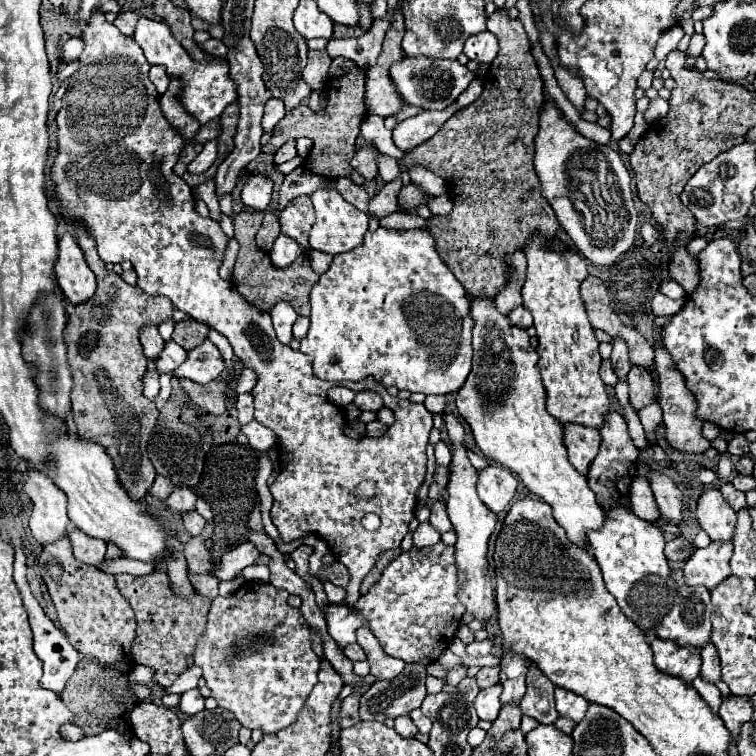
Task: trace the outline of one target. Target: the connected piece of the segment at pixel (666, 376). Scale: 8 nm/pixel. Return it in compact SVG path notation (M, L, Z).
M659 342L655 348L655 362L657 362L657 374L659 374L659 404L663 408L663 422L665 422L665 432L667 440L673 448L689 452L689 454L703 454L711 444L701 436L701 426L699 420L695 420L695 400L691 400L691 394L687 392L687 386L683 384L683 376L671 368L671 356L663 350L663 344Z

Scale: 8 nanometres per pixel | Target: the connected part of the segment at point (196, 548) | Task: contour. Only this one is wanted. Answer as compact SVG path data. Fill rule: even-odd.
M207 524L199 536L191 538L183 552L187 558L187 566L193 574L207 574L213 568L213 558L209 554L209 550L205 548L205 541L210 539L214 534L214 525Z

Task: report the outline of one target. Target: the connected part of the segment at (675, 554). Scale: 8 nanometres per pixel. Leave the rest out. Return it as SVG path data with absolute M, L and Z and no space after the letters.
M679 536L677 540L667 542L665 556L671 564L679 564L679 562L685 562L691 556L691 550L693 550L693 546L683 536Z

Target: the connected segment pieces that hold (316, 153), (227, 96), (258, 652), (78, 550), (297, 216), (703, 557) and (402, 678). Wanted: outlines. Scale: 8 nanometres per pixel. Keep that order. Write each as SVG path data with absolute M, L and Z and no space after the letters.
M353 68L351 74L333 78L327 84L327 96L329 104L323 112L313 112L309 106L301 104L293 110L289 110L273 128L273 136L267 142L267 146L261 146L261 152L265 154L275 154L277 148L281 146L281 140L297 140L301 136L309 136L313 140L313 148L307 156L307 170L325 176L329 180L335 178L351 178L355 184L363 184L365 180L351 168L351 156L357 150L355 140L359 136L359 124L365 118L365 104L363 104L363 94L365 94L365 72L361 68Z
M139 18L137 26L135 26L135 34L133 40L141 46L145 58L149 64L157 64L157 66L165 66L167 76L169 78L177 78L181 88L177 92L177 98L181 100L183 108L195 118L199 120L199 124L209 124L215 118L219 118L223 114L223 110L237 100L237 84L229 74L229 64L227 60L195 60L191 58L185 48L175 40L175 36L171 34L171 30L167 28L165 22L161 20L149 20L149 18Z
M253 582L241 586L227 598L217 596L209 608L207 626L195 646L195 666L203 670L203 678L211 696L221 708L227 708L245 728L277 732L295 722L299 708L317 680L319 658L311 650L311 632L299 610L287 604L289 592L275 588L269 582Z
M75 528L71 534L71 544L73 544L73 554L77 560L87 562L87 564L97 564L105 558L105 548L107 544L103 544L103 540L99 538L91 538L85 532L81 532L79 528Z
M299 196L287 204L279 216L281 234L293 238L305 252L311 252L309 230L315 222L315 212L309 196Z
M731 540L729 542L711 542L707 548L703 550L695 550L695 554L685 562L685 582L687 586L699 586L703 584L705 588L715 588L715 584L723 582L729 574L731 574L731 568L729 568L729 560L731 560Z
M407 664L395 680L375 682L361 696L361 720L385 722L387 718L405 716L411 710L419 708L427 696L425 678L425 666Z

